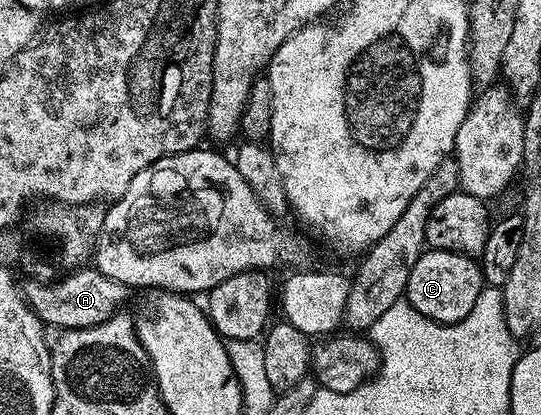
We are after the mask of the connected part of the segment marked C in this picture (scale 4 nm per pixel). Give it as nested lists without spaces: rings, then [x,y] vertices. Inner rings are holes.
[[[427,248],[417,264],[413,264],[413,272],[409,272],[405,300],[417,308],[421,316],[443,326],[452,326],[473,312],[473,304],[477,304],[477,296],[481,296],[484,285],[482,265],[472,255]]]

